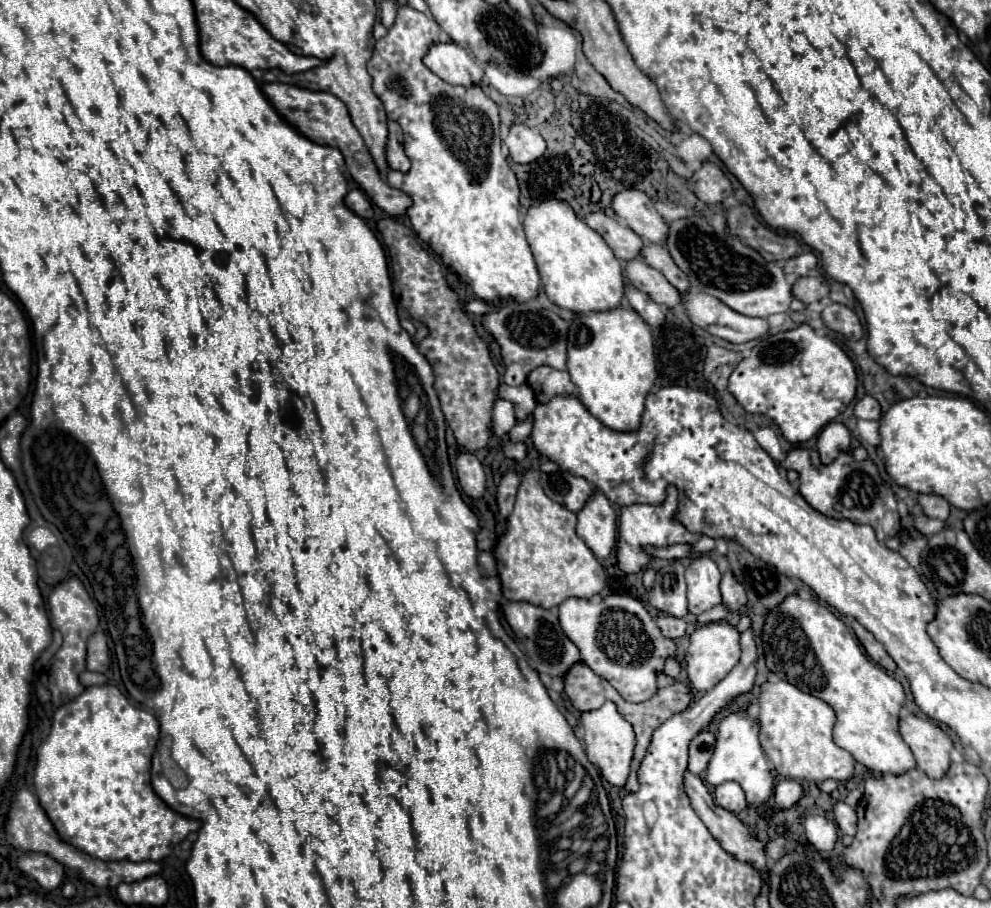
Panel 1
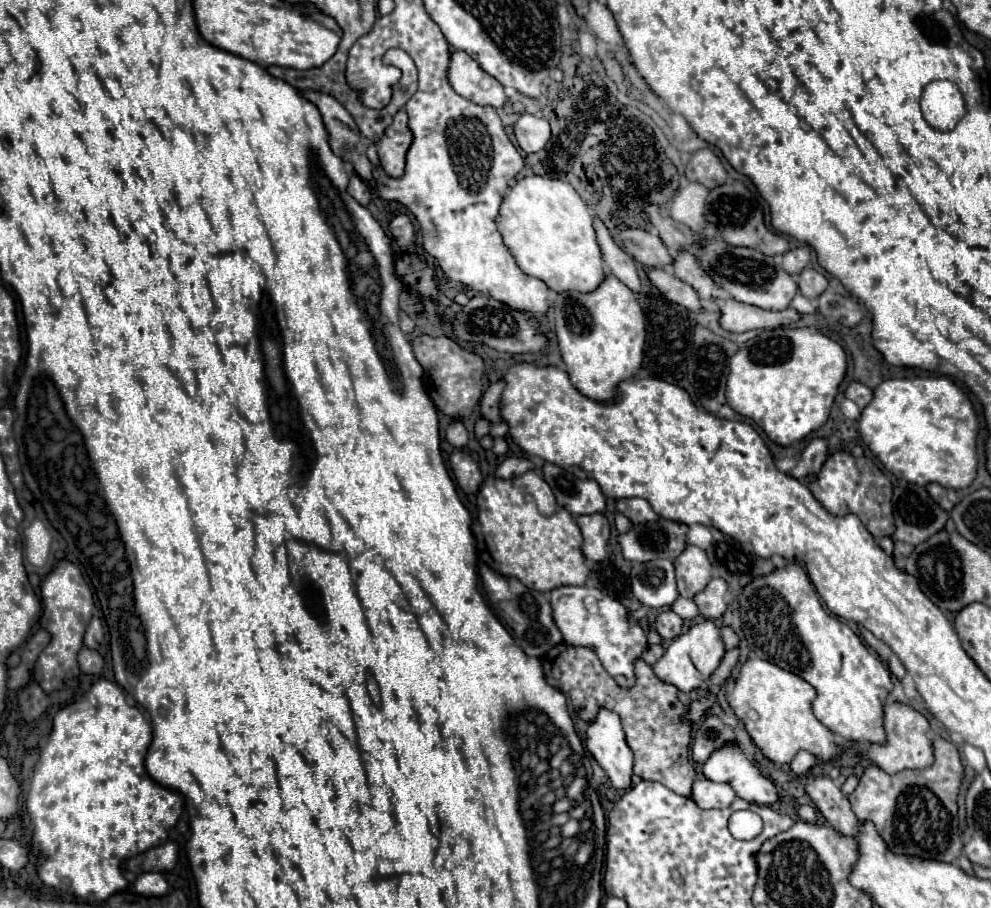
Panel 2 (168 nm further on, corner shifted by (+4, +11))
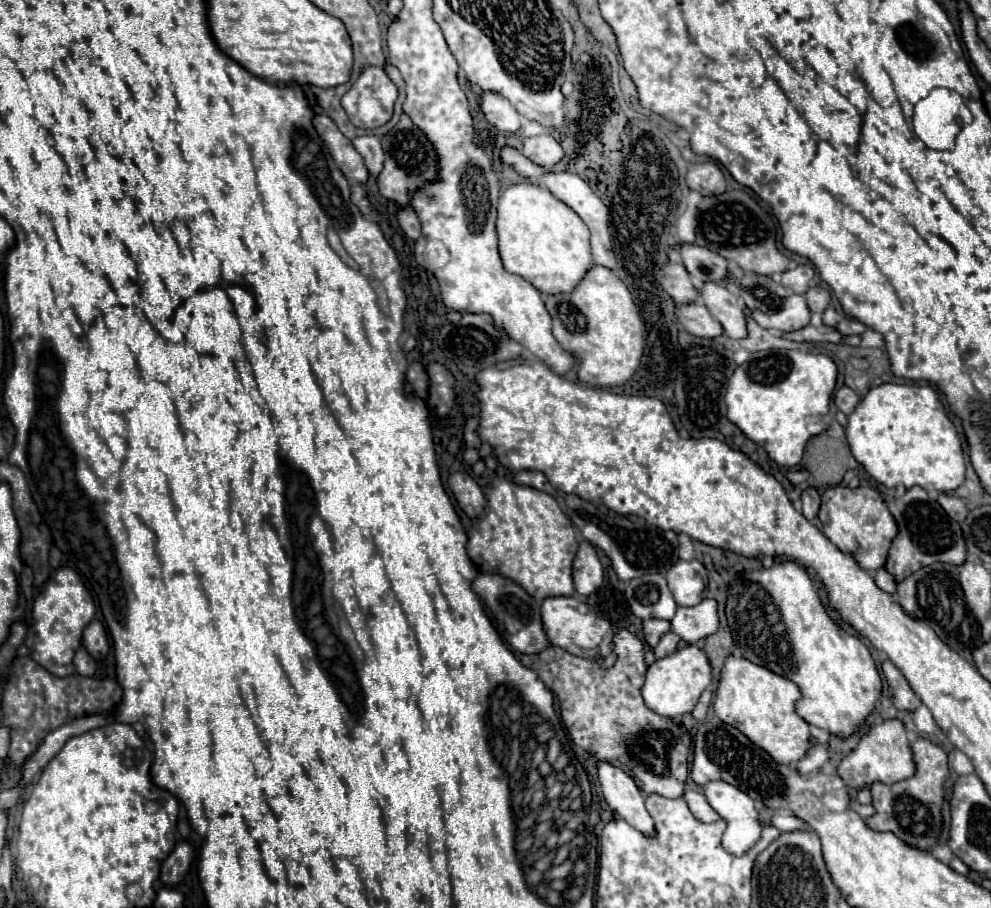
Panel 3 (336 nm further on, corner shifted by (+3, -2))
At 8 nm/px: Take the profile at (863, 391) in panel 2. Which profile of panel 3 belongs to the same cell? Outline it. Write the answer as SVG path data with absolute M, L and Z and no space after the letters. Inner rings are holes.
M841 387L841 389L837 391L837 395L835 395L835 405L837 405L845 415L851 415L853 409L857 407L857 403L859 403L859 395L857 395L853 389L849 389L849 387Z

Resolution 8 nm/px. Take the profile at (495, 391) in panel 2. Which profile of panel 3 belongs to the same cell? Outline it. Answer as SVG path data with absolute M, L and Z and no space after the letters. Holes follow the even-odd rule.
M469 417L465 423L465 429L463 429L463 439L465 439L465 445L475 447L475 449L481 447L481 437L479 437L477 429L479 429L479 417Z

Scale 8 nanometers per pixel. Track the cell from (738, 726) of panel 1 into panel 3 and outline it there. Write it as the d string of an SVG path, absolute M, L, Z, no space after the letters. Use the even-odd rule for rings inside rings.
M709 781L705 785L705 797L727 821L727 829L723 833L723 847L727 853L737 857L747 853L761 837L761 825L753 799L739 787L725 781Z

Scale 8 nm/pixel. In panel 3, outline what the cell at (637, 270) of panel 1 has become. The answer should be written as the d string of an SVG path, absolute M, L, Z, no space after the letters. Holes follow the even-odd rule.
M701 301L677 305L675 317L693 335L699 335L705 339L713 339L713 337L723 335L723 327L719 325L719 321L715 321L711 317L711 313L707 311L707 307Z

